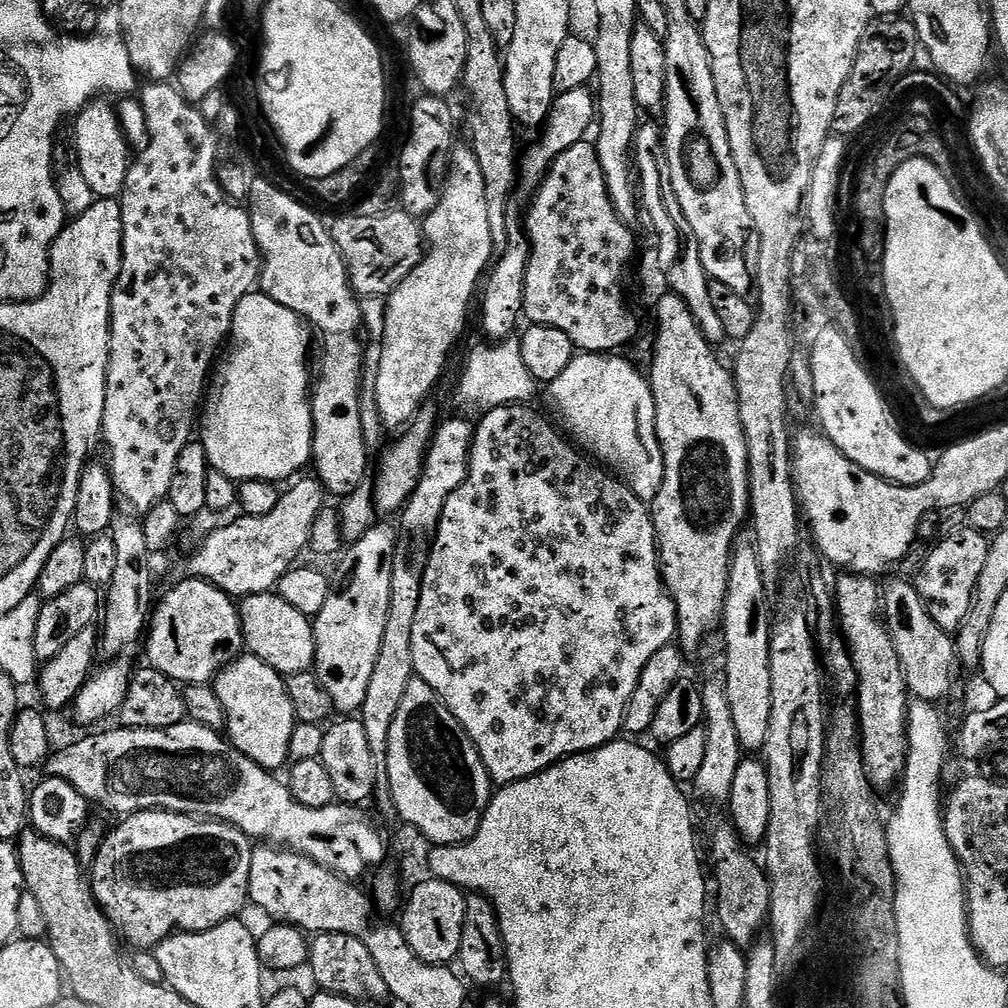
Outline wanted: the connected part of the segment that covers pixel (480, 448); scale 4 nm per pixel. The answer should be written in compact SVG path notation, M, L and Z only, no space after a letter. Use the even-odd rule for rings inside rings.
M519 404L489 408L480 416L480 424L478 420L475 425L472 451L468 453L468 477L454 494L450 494L442 510L432 550L428 553L412 635L416 676L438 694L440 701L467 730L486 766L488 777L496 786L525 780L559 760L577 756L579 752L589 752L617 739L624 727L624 715L634 694L634 686L638 686L646 662L678 636L676 604L664 587L660 553L656 547L656 527L649 505L639 500L611 472L573 447L559 431L556 433L534 408Z

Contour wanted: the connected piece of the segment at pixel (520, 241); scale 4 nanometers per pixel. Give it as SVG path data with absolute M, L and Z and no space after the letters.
M509 215L506 220L506 230L508 231L508 240L502 247L502 251L495 257L494 263L491 265L490 271L487 273L486 279L482 284L482 295L478 300L478 308L480 304L480 324L484 327L484 332L489 341L499 342L511 337L516 332L516 323L521 323L522 313L524 310L524 291L526 290L526 270L528 269L528 257L530 255L530 245L525 229L522 227L522 220Z

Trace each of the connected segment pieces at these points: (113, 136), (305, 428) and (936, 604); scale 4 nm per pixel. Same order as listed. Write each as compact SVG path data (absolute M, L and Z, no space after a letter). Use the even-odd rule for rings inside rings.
M97 98L75 117L76 123L76 164L75 167L86 178L87 185L96 197L111 200L119 197L124 188L126 174L130 167L130 155L120 119L115 107L107 104L107 99Z
M253 290L238 302L232 318L232 330L226 348L229 348L228 361L224 364L224 373L220 380L213 379L206 388L206 399L202 404L202 419L198 424L198 440L204 445L208 467L213 472L226 474L226 478L237 482L245 480L266 480L269 482L291 481L305 467L309 467L312 459L312 401L310 399L310 376L308 380L308 336L304 333L305 325L296 313L290 311L286 306L274 302L263 290Z
M967 526L961 528L961 532L946 537L929 550L920 573L914 577L918 594L928 603L930 618L949 634L959 632L964 620L972 613L972 599L976 596L978 578L982 578L982 568L986 566L990 543L985 533Z

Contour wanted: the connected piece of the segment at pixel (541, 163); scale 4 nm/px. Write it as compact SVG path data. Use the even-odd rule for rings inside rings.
M585 86L565 92L556 92L552 109L548 111L548 118L544 121L542 131L539 133L539 135L541 134L540 141L537 144L530 145L519 157L519 191L528 192L527 194L535 193L536 189L540 187L540 183L548 176L548 171L551 170L553 162L566 150L570 150L570 146L585 143L587 136L584 135L588 131L588 135L593 131L597 116L596 98L591 87Z

